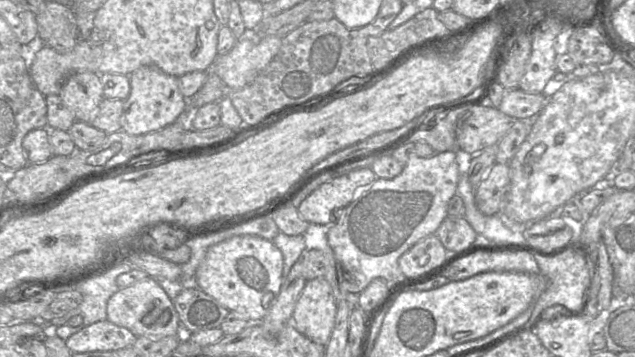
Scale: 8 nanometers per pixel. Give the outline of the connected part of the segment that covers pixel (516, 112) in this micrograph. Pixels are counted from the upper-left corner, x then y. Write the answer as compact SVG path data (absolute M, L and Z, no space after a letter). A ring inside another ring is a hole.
M519 88L509 89L505 92L498 108L516 120L532 121L547 99L543 93L525 92Z

